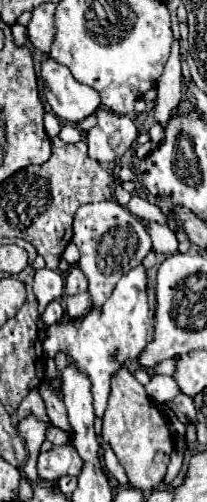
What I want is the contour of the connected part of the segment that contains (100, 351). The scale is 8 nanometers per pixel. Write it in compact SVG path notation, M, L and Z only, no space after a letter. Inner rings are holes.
M139 265L119 279L113 293L101 307L93 307L81 319L69 319L65 323L57 321L49 325L47 337L43 339L43 351L51 359L63 351L71 357L71 363L75 363L75 367L79 367L79 371L91 379L95 415L103 417L115 371L119 371L119 367L135 359L145 349L151 323L153 315L147 297L147 269Z

